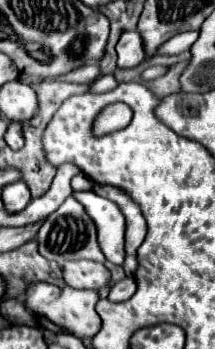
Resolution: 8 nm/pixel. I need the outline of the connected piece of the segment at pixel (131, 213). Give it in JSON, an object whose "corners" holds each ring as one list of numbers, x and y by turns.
{"corners":[[93,185,93,191,99,193,101,197,107,197,111,201,115,201,127,219,127,233,125,233,125,249,127,249,127,257,125,257,125,275,133,275,137,269,137,249,139,245,145,241,147,235,147,225,145,219,141,217,139,205,135,201,131,201,121,189,117,187,109,187,109,185]]}

